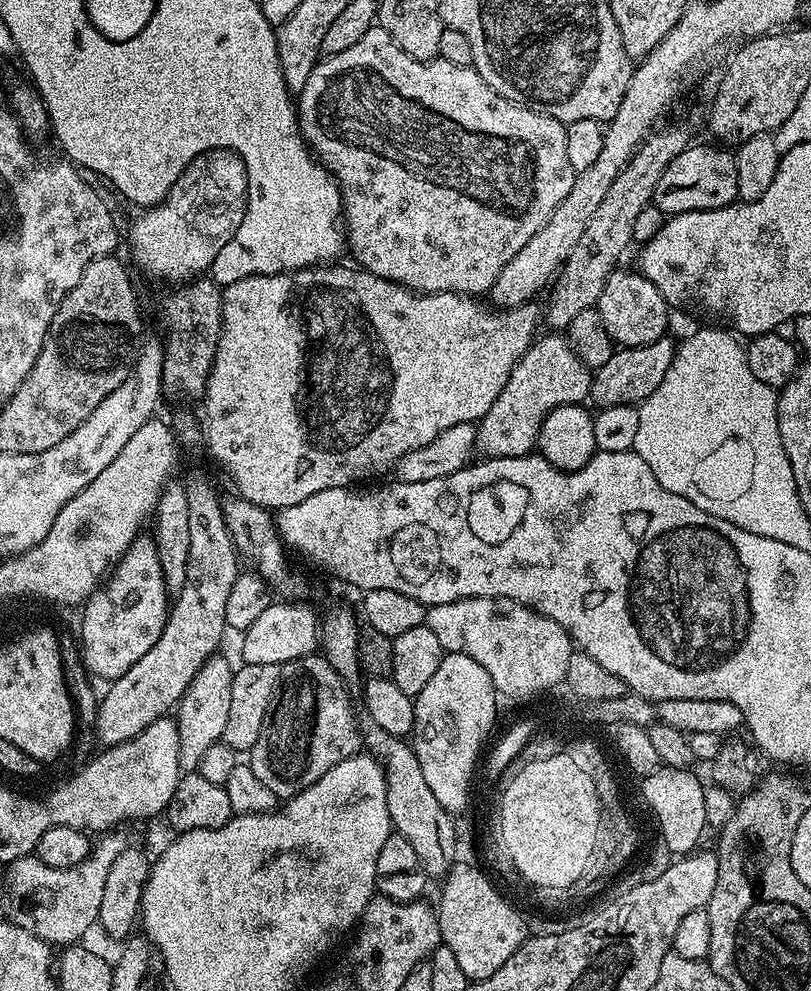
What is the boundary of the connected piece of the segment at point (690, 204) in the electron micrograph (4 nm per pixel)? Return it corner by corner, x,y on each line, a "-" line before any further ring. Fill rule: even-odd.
693,143
666,170
662,170
662,178
658,178
658,186
654,186
652,203
658,206
658,210
664,212
665,217
677,216
683,212
709,212
711,208
725,208
738,197
738,170
736,169
736,157
731,151
723,147
711,148
708,144

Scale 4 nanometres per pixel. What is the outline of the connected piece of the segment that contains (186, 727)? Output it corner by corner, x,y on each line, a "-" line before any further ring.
223,654
211,656
193,677
188,688
184,691
184,696
181,697
179,704
174,709
174,719
180,739
178,758
184,772
197,771
202,762
202,754
206,754
206,750
210,750
210,746
221,743
224,739
226,717
230,715
230,686
232,685
233,671
233,665
228,665
228,660

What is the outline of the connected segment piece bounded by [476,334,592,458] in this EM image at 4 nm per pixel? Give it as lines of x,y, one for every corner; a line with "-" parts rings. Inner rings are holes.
541,335
533,339
524,357
514,366
506,386
502,386
502,394
494,398
494,406
490,406
490,410
478,421
476,446
481,457
529,455
536,448
538,430
546,414
550,414
550,410
567,404
584,404
589,399
592,390
592,372
576,357
571,344
568,343
567,335
548,335
552,336

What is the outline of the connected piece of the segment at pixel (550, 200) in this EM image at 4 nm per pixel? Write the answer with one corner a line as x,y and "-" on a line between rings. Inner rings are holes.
379,26
366,30
366,34
362,34
362,38
358,38
358,42
354,42
354,46
346,46
346,50
342,50
342,54
325,56
321,59
310,74
306,86
298,93
298,115
300,117
300,131
303,132
309,148
312,149
317,161
331,172
333,180
340,186
342,224
346,229
346,248
350,256
352,252
353,258
357,260
353,261
363,271
373,272
376,276
386,278
395,284
401,284
404,288
411,288
414,292
454,292
461,296
473,298
479,297
481,295
479,292
487,293
494,286
494,282
500,271
506,266
506,262
510,262
510,258
514,258
514,254
518,254
518,250
522,250
522,246
526,246
526,242
530,242
530,238
534,238
534,234
538,234
538,230
542,230
542,226
546,226
550,214
554,214
554,210
558,210
558,202
562,202
562,198
566,198
566,194
570,194
570,186
574,186
574,178
577,172
570,164
569,155
567,154
567,130
565,125
555,120
553,116
548,116
544,112
535,112
533,108
527,108
524,104
515,104
502,94
498,94
479,76
473,67
454,66
450,62
439,58
427,62
410,58
410,54
403,52
394,42
394,38
390,38
390,34
386,34
386,30

